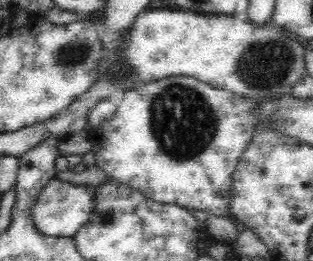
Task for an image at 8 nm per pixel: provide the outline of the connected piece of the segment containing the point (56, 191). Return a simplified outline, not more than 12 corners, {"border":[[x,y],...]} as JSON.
{"border":[[54,178],[30,210],[48,237],[71,238],[94,212],[94,186]]}

